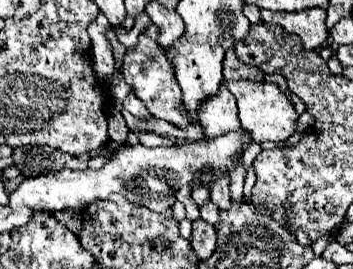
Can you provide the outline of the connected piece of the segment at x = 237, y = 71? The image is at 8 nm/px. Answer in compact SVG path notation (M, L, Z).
M234 49L226 51L226 57L224 57L224 81L240 81L240 79L264 81L264 77L266 77L266 73L258 71L258 67L250 67L250 65L242 63Z

